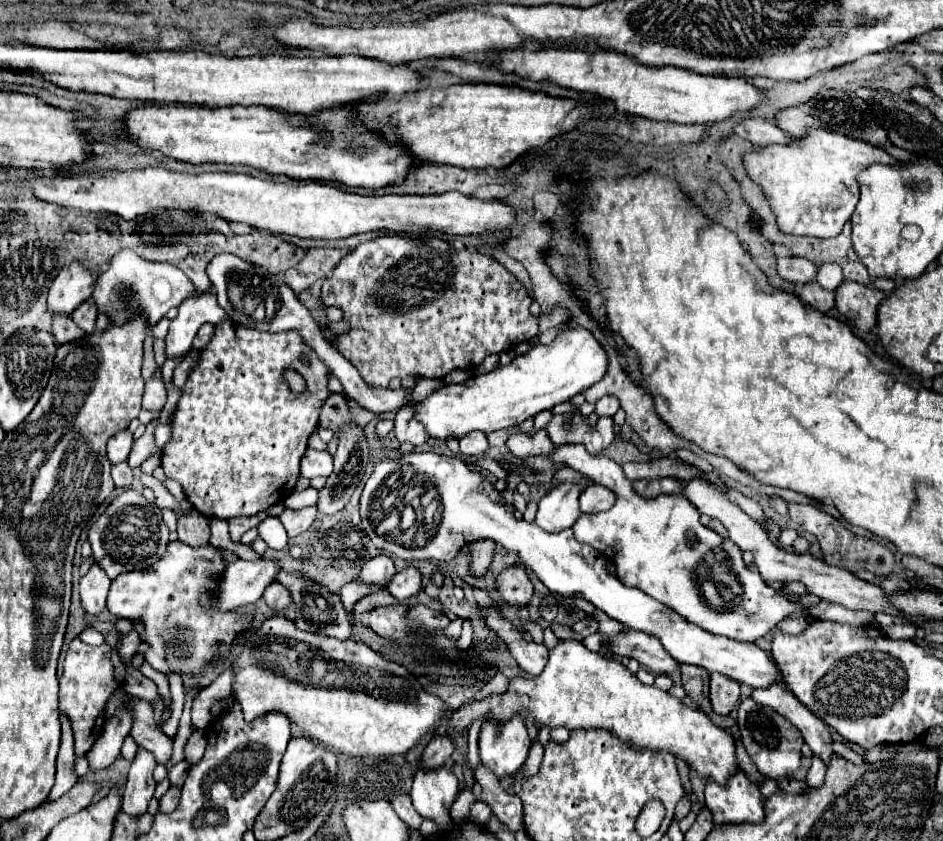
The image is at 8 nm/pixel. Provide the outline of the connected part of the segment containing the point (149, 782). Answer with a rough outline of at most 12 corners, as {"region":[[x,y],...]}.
{"region":[[140,748],[128,772],[122,812],[140,816],[154,796],[154,756]]}

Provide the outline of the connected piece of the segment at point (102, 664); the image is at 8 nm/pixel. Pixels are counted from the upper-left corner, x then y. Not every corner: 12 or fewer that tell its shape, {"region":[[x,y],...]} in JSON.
{"region":[[110,644],[68,646],[60,714],[84,756],[126,674]]}

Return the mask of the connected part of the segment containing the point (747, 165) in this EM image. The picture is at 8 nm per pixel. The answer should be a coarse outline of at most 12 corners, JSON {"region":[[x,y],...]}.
{"region":[[806,128],[742,156],[784,234],[832,238],[854,174],[896,164],[868,142]]}

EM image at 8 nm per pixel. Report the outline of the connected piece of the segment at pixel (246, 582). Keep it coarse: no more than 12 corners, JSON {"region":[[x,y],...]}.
{"region":[[236,560],[218,580],[214,608],[256,604],[276,580],[274,560]]}

